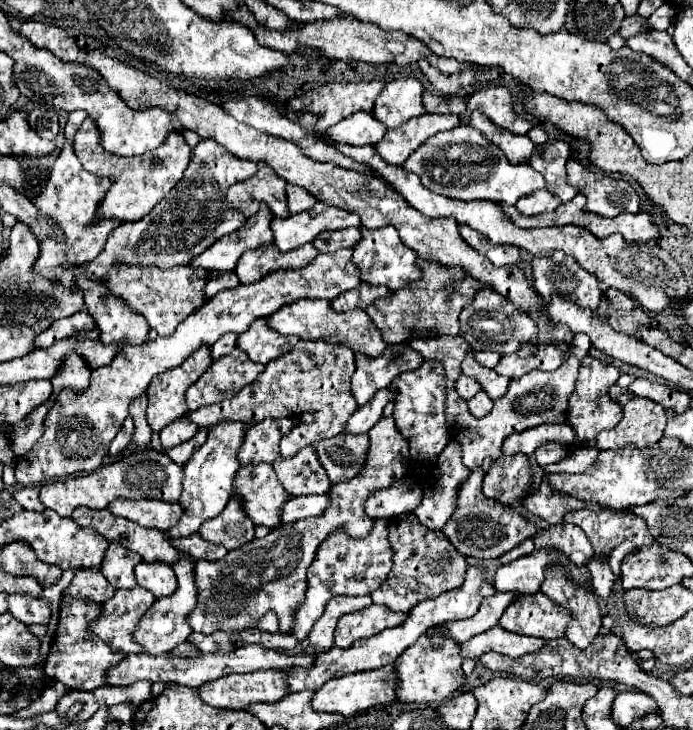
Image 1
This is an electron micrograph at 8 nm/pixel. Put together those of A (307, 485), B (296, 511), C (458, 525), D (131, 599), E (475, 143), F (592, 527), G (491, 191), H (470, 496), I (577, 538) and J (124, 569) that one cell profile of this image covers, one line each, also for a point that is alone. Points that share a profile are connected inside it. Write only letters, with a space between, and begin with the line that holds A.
A
B
C H
D
E G
F
I
J

